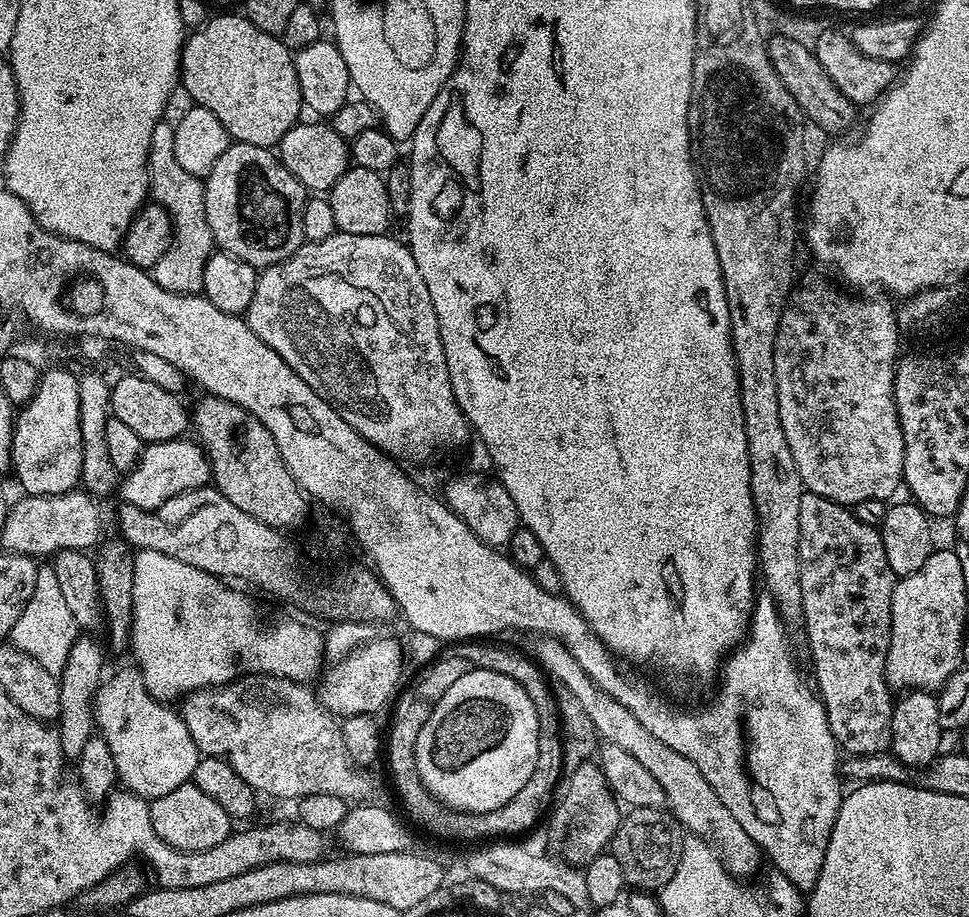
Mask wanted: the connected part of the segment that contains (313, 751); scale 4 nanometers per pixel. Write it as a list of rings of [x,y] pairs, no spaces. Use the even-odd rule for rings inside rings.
[[[243,675],[229,682],[229,684],[220,684],[217,688],[199,688],[196,692],[190,692],[183,697],[184,704],[178,708],[181,719],[184,720],[186,727],[190,730],[190,735],[197,744],[197,750],[201,757],[216,756],[220,760],[226,761],[236,773],[238,778],[242,778],[242,782],[246,782],[252,787],[253,792],[261,797],[273,796],[276,800],[289,800],[295,802],[306,798],[310,794],[338,794],[338,798],[349,802],[364,802],[369,799],[368,791],[372,788],[372,780],[367,776],[363,767],[357,766],[350,758],[350,754],[346,750],[346,742],[344,741],[344,730],[341,721],[333,716],[327,708],[320,702],[319,695],[315,691],[311,692],[311,687],[299,684],[293,680],[286,678],[278,678],[277,676],[250,676]]]

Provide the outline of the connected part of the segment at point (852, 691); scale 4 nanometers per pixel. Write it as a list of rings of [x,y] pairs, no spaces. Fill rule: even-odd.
[[[805,491],[800,515],[802,632],[808,635],[808,652],[812,655],[812,668],[816,671],[814,688],[824,702],[830,730],[837,745],[854,756],[889,751],[892,742],[894,696],[884,677],[884,663],[890,646],[892,595],[897,579],[894,570],[890,570],[890,562],[886,562],[886,546],[882,546],[879,528],[866,526],[866,522],[859,520],[851,507]]]

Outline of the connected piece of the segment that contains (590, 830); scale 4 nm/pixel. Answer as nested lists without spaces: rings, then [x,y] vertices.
[[[589,762],[563,777],[554,797],[550,820],[551,816],[552,836],[560,843],[559,855],[565,861],[583,866],[611,845],[622,819],[622,805],[608,787],[599,763]]]

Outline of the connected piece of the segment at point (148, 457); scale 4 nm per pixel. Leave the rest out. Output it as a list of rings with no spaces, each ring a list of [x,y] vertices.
[[[188,439],[148,444],[141,452],[139,462],[119,481],[119,499],[144,511],[154,511],[175,495],[207,485],[212,480],[212,466],[208,462],[208,454],[203,444],[195,439]]]

